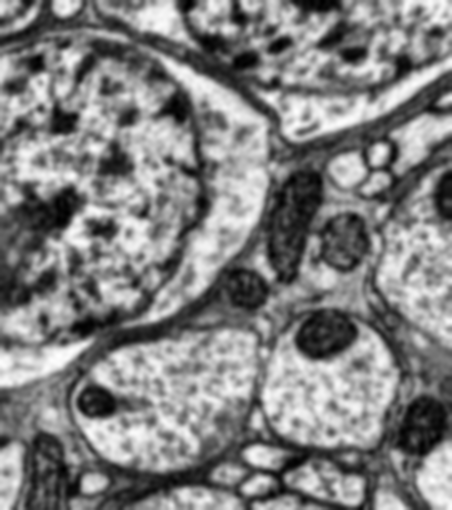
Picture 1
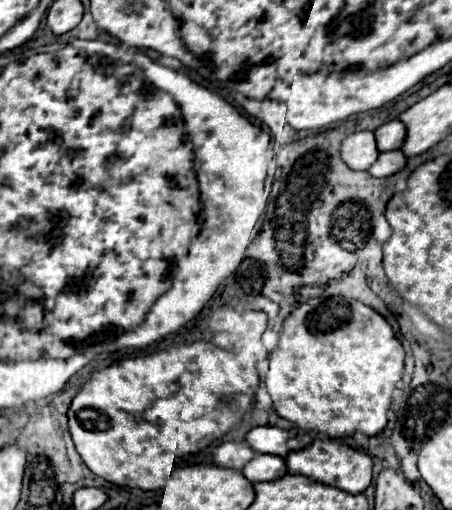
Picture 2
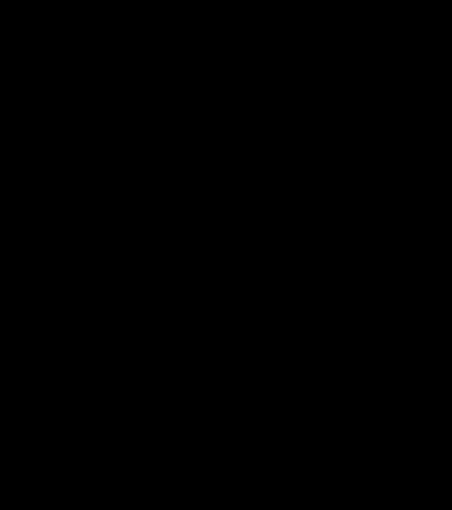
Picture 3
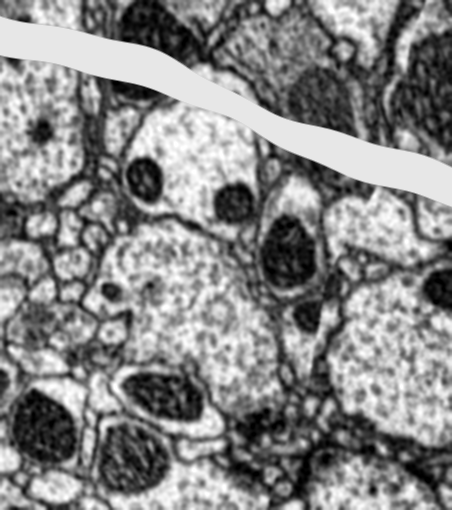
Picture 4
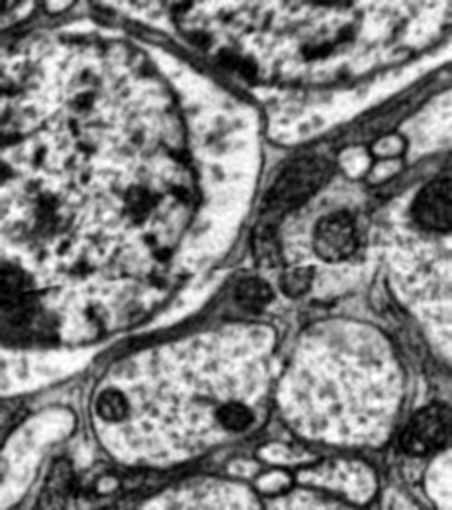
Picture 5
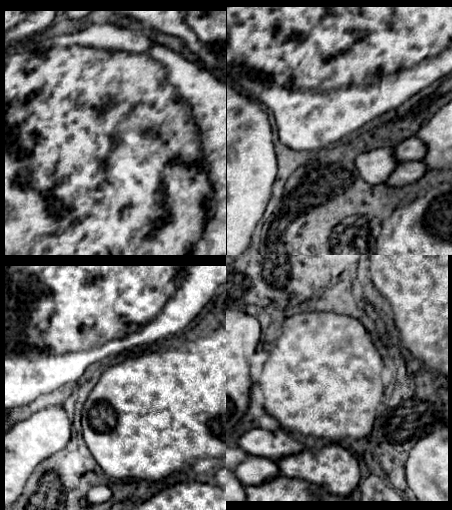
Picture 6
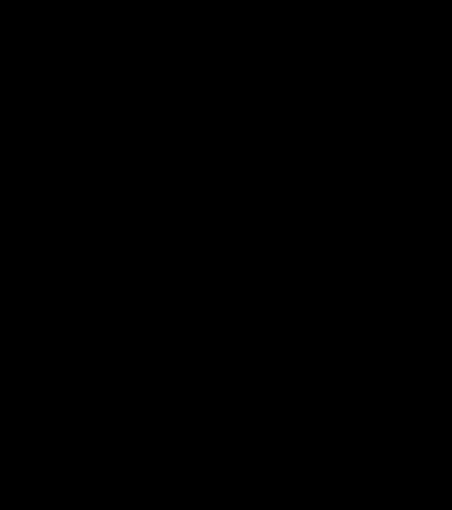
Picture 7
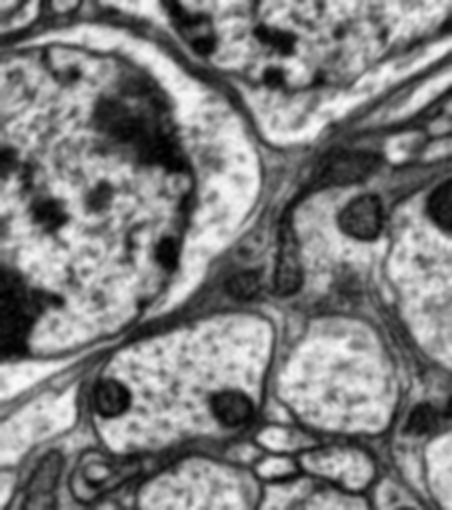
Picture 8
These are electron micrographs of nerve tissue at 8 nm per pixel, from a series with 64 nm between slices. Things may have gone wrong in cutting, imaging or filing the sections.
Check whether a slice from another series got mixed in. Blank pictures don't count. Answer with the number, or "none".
4

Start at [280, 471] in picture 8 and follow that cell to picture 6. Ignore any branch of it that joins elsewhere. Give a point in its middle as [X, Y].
[256, 471]

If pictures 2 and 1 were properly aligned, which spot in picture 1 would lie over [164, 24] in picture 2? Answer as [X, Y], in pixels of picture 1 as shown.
[169, 8]

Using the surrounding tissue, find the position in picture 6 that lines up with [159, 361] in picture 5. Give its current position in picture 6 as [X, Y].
[151, 371]

